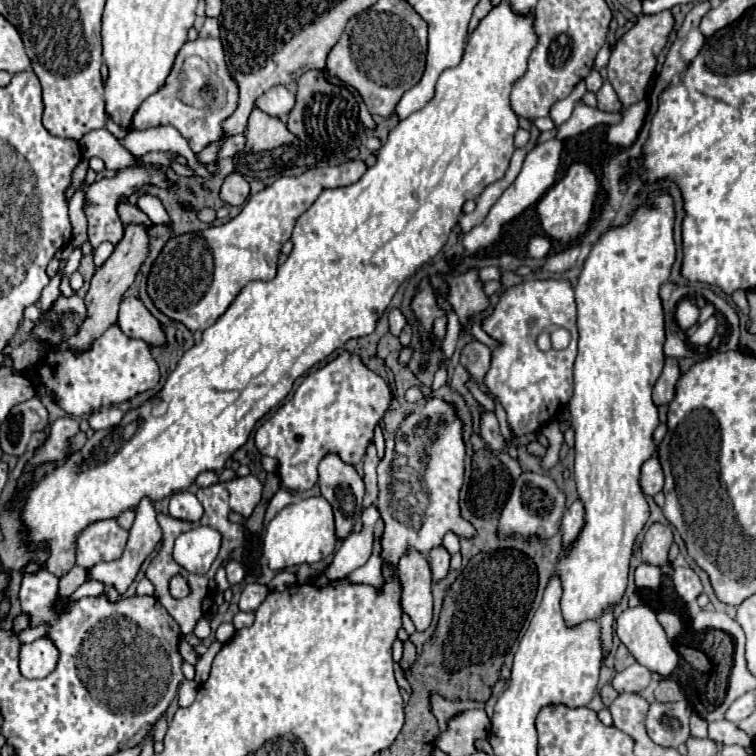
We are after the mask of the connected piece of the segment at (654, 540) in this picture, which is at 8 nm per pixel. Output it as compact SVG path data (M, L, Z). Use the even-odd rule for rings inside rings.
M658 522L652 524L646 530L644 542L640 546L644 562L654 564L654 566L664 566L668 562L668 550L670 550L672 542L674 542L674 536L672 536L670 526L664 526Z

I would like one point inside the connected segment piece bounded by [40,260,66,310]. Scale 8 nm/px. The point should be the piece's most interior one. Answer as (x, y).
(52, 290)

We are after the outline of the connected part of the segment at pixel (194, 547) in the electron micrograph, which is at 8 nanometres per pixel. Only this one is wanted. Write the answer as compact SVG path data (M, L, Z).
M198 526L176 538L174 560L191 573L206 574L216 558L212 550L220 550L220 544L222 534L216 528Z

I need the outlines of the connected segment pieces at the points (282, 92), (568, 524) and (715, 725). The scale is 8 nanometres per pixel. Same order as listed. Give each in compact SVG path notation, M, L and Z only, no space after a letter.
M276 86L276 88L270 88L264 96L260 96L256 106L262 112L280 118L280 116L286 116L294 108L294 94L290 94L284 86Z
M576 500L566 510L566 514L562 518L562 550L570 548L576 542L578 534L584 528L584 522L586 522L586 518L584 518L584 506L582 506L580 500Z
M716 720L708 724L708 738L714 742L722 744L738 744L738 746L748 746L750 738L740 732L740 728L728 720Z

